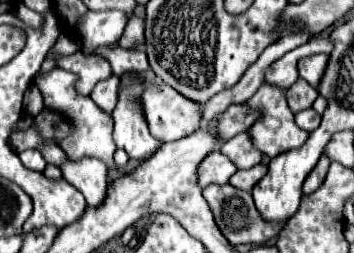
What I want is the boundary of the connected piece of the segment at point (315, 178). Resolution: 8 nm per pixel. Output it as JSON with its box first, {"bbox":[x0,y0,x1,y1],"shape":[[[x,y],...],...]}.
{"bbox":[303,155,331,195],"shape":[[[325,155],[319,159],[319,163],[315,165],[315,169],[307,175],[307,179],[305,179],[305,183],[303,183],[303,195],[313,193],[313,191],[317,191],[317,189],[323,185],[323,179],[325,179],[325,175],[327,175],[329,163],[331,163],[331,161],[329,161]]]}

